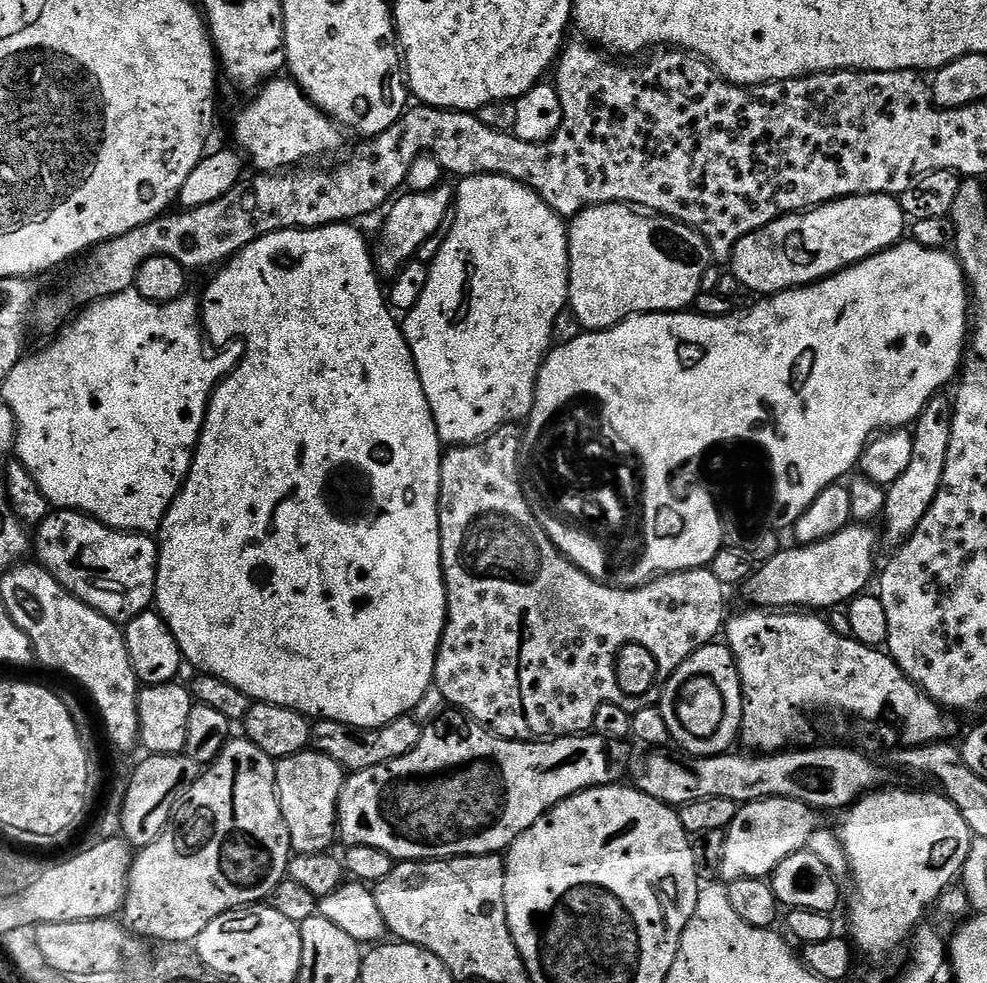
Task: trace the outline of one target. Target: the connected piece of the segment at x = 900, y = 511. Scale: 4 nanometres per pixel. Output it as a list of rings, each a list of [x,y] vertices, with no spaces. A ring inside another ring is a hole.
[[[937,394],[914,421],[914,427],[911,429],[914,454],[910,457],[910,466],[906,466],[898,482],[889,484],[886,488],[888,497],[882,517],[882,544],[883,547],[885,544],[888,550],[901,548],[907,542],[918,522],[922,522],[926,510],[932,505],[942,486],[942,474],[946,470],[946,450],[950,446],[952,405],[953,401],[949,397],[947,400],[944,394]]]

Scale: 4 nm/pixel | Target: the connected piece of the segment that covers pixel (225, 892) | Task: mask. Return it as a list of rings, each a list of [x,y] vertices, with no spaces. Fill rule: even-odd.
[[[247,738],[236,739],[229,739],[228,744],[222,750],[222,754],[218,754],[215,762],[207,765],[201,771],[199,778],[190,785],[182,799],[172,810],[170,826],[165,828],[154,843],[139,849],[139,852],[135,855],[132,869],[129,872],[128,894],[122,909],[122,920],[137,937],[145,938],[144,936],[149,936],[150,939],[165,944],[195,941],[196,936],[202,934],[202,930],[206,930],[206,926],[210,926],[210,922],[214,922],[214,918],[218,918],[224,912],[232,912],[236,908],[247,908],[253,904],[267,901],[279,884],[286,879],[288,862],[292,859],[294,853],[290,842],[290,830],[282,818],[280,791],[276,788],[276,761],[271,756],[267,756],[262,750],[258,750],[258,746],[254,746],[254,742],[250,742]]]

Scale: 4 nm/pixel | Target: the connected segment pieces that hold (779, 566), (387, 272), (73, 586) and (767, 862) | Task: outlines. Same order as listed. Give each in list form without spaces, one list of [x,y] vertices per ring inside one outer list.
[[[855,522],[843,528],[838,534],[826,538],[822,542],[801,544],[799,546],[785,547],[774,554],[769,561],[761,563],[752,572],[742,591],[752,599],[755,607],[765,610],[824,610],[820,608],[836,608],[847,605],[865,591],[868,583],[873,583],[876,568],[876,544],[878,548],[878,532],[875,527]]]
[[[447,186],[429,192],[408,192],[397,195],[387,209],[388,217],[380,228],[380,237],[377,238],[376,244],[374,240],[374,263],[377,273],[384,278],[397,276],[400,267],[415,257],[418,246],[422,246],[422,242],[426,242],[426,238],[430,238],[430,234],[434,234],[438,226],[442,226],[442,218],[449,216],[453,208],[454,192]]]
[[[52,510],[41,524],[35,525],[34,556],[40,567],[48,571],[67,592],[77,596],[83,604],[90,606],[95,612],[100,612],[118,626],[128,624],[135,616],[153,607],[160,549],[151,535],[119,532],[84,512]]]
[[[766,798],[739,805],[734,822],[726,830],[726,850],[722,850],[719,875],[728,882],[771,877],[782,858],[807,849],[810,838],[821,827],[820,816],[817,809],[790,798]]]

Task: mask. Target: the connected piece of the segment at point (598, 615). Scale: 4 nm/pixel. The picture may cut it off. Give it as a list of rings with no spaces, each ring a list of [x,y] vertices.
[[[505,426],[499,428],[494,434],[490,434],[486,439],[478,441],[476,444],[465,444],[463,446],[452,446],[443,453],[440,462],[440,553],[442,554],[442,570],[444,571],[444,585],[446,586],[446,602],[448,603],[448,621],[444,624],[444,637],[440,640],[440,649],[436,655],[436,674],[434,677],[434,686],[444,695],[445,701],[453,709],[459,710],[476,720],[485,728],[493,731],[498,736],[504,736],[508,740],[535,740],[537,738],[555,738],[557,736],[581,735],[591,727],[591,713],[592,708],[602,704],[613,704],[615,700],[620,698],[623,692],[622,686],[616,686],[614,682],[614,672],[612,672],[612,658],[620,656],[620,662],[628,660],[631,664],[630,668],[634,674],[639,673],[640,665],[642,665],[642,672],[648,676],[651,674],[652,665],[656,664],[660,667],[661,677],[667,678],[672,675],[672,672],[678,667],[682,666],[682,662],[686,662],[691,658],[693,652],[697,652],[699,648],[704,648],[707,644],[713,643],[717,639],[716,636],[721,635],[722,629],[726,624],[726,611],[724,612],[724,592],[726,592],[726,585],[718,582],[718,578],[714,578],[711,567],[705,566],[703,568],[684,568],[680,572],[666,572],[651,580],[648,584],[643,584],[640,588],[611,588],[605,584],[599,584],[596,581],[595,575],[586,573],[580,569],[581,565],[577,561],[569,560],[560,549],[554,546],[554,542],[549,538],[548,532],[542,530],[542,526],[536,520],[536,512],[528,504],[528,498],[525,489],[522,487],[522,468],[520,463],[520,454],[522,451],[522,432],[516,426]]]

